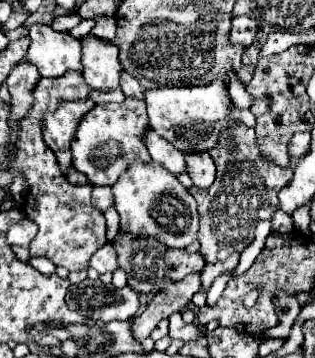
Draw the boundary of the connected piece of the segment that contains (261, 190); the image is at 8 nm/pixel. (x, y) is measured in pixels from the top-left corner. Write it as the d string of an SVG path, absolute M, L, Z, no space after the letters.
M218 144L210 150L210 156L216 162L216 180L208 190L196 186L190 188L190 194L198 202L200 214L200 252L206 258L202 276L202 288L210 288L212 280L222 272L232 272L238 264L240 252L254 240L254 228L262 220L270 220L278 210L278 190L292 180L292 170L278 168L260 156L250 156L246 150L232 150L232 162L222 162L222 146Z

